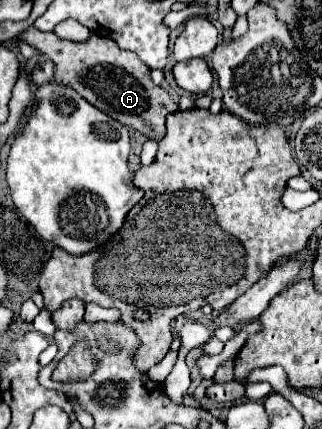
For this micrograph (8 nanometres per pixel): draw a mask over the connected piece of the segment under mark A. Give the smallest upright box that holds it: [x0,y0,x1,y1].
[23,26,177,140]

